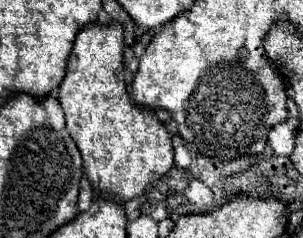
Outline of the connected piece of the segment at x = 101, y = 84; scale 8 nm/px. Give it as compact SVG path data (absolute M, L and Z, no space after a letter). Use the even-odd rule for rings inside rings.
M88 24L84 26L74 42L72 54L68 58L66 66L66 76L58 88L58 102L62 104L62 110L66 114L66 130L76 142L80 154L82 154L82 164L84 164L84 174L96 192L108 192L114 194L120 200L132 200L144 196L156 182L160 182L170 168L174 166L174 150L172 150L172 136L164 128L164 124L152 114L152 110L138 108L124 84L124 58L122 58L124 46L122 46L122 26L120 24Z

